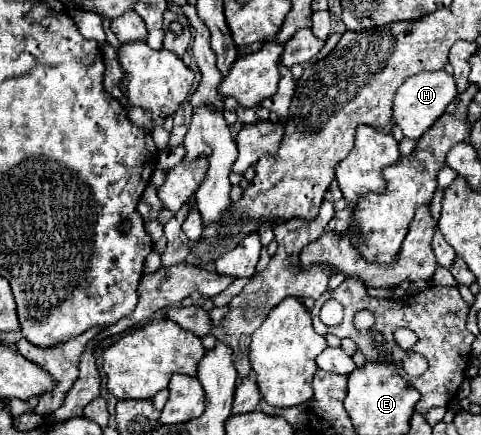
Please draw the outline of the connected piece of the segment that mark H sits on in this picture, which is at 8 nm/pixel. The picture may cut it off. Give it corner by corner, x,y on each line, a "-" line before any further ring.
420,72
410,76
396,92
394,98
394,120
406,138
418,140
446,110
446,106
456,98
456,82
452,74
440,72

